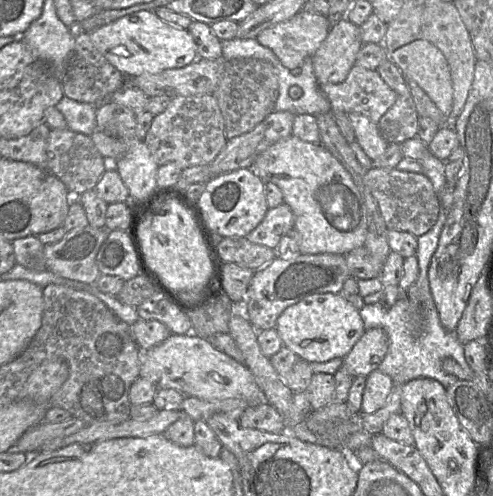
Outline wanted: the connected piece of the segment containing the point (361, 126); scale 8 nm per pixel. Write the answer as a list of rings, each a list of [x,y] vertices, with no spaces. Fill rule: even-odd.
[[[358,113],[348,114],[348,119],[354,128],[356,141],[372,161],[384,154],[389,143],[376,123]]]

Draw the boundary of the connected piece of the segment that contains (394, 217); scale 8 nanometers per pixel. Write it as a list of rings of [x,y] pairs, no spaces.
[[[371,168],[366,171],[364,184],[375,198],[389,230],[407,232],[418,238],[427,233],[437,221],[441,204],[431,181],[425,175],[396,168]]]

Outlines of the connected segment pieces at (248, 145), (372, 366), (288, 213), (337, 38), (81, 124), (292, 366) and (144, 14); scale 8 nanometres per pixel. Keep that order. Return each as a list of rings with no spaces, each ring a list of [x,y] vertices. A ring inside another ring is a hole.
[[[274,111],[253,130],[228,139],[224,148],[208,164],[214,175],[240,168],[251,168],[255,158],[265,149],[293,134],[296,115]]]
[[[382,328],[367,330],[343,358],[341,368],[354,377],[367,377],[379,368],[388,348],[389,338],[385,330]]]
[[[283,203],[271,208],[260,224],[246,238],[255,243],[275,249],[283,235],[294,228],[294,215],[291,208]]]
[[[347,18],[335,21],[328,36],[312,56],[318,84],[342,83],[355,65],[362,46],[359,26]]]
[[[65,96],[55,106],[65,117],[68,129],[91,136],[97,128],[96,107]]]
[[[283,345],[275,355],[271,356],[270,361],[281,379],[294,393],[304,392],[310,385],[314,374],[310,362],[286,346]]]
[[[153,9],[140,10],[101,26],[90,33],[90,39],[106,60],[127,78],[182,68],[199,58],[190,32],[165,22]]]

